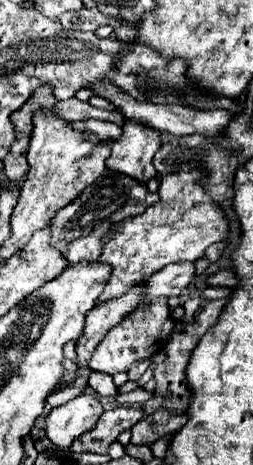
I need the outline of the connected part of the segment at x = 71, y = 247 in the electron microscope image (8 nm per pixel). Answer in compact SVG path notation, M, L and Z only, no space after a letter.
M105 168L105 174L95 180L95 184L85 188L71 204L63 206L55 214L55 218L51 220L51 244L59 248L71 264L75 264L77 260L97 260L103 250L105 234L111 232L113 222L121 222L123 218L141 214L155 200L159 200L159 194L149 192L147 184L137 184L137 180L131 180L131 176L121 176L119 172L111 172L109 168Z

